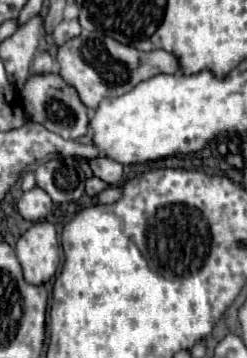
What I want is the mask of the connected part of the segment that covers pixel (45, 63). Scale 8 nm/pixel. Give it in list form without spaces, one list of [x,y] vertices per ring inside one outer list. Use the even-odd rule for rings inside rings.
[[[42,52],[34,58],[34,64],[32,64],[32,72],[34,74],[44,74],[44,72],[54,72],[56,70],[56,60],[48,54],[48,52]]]

